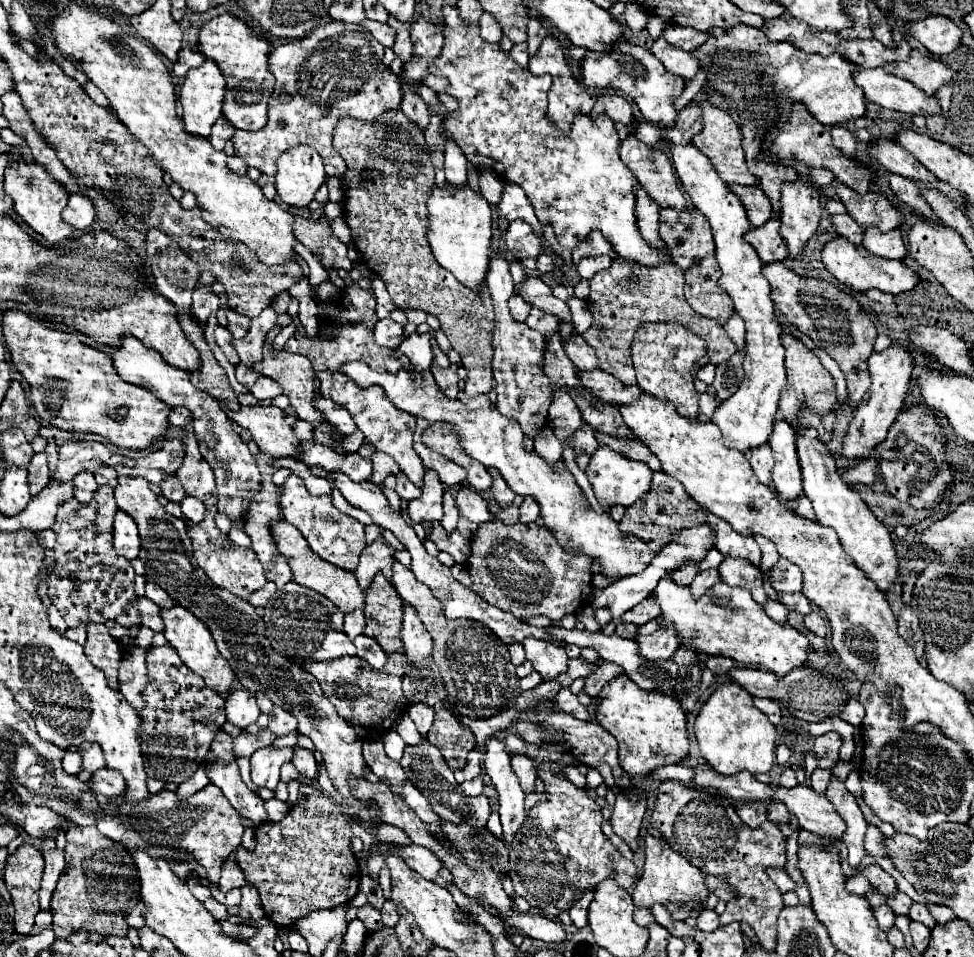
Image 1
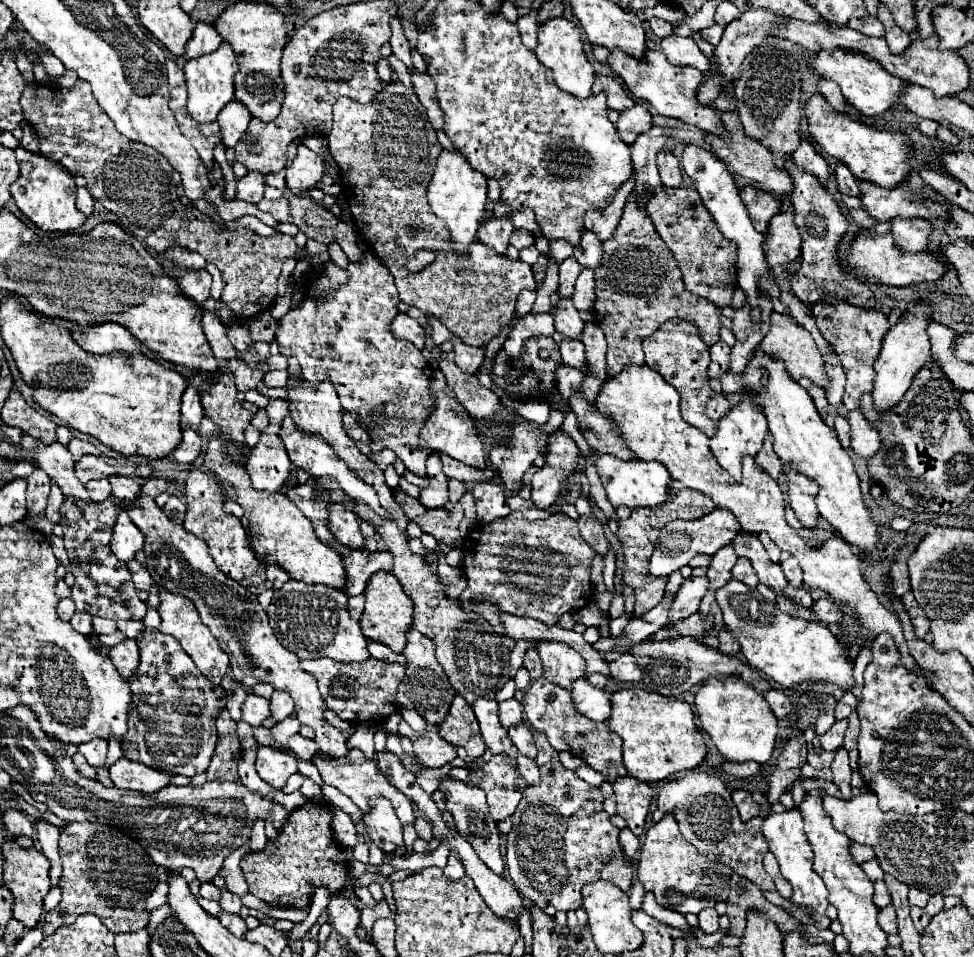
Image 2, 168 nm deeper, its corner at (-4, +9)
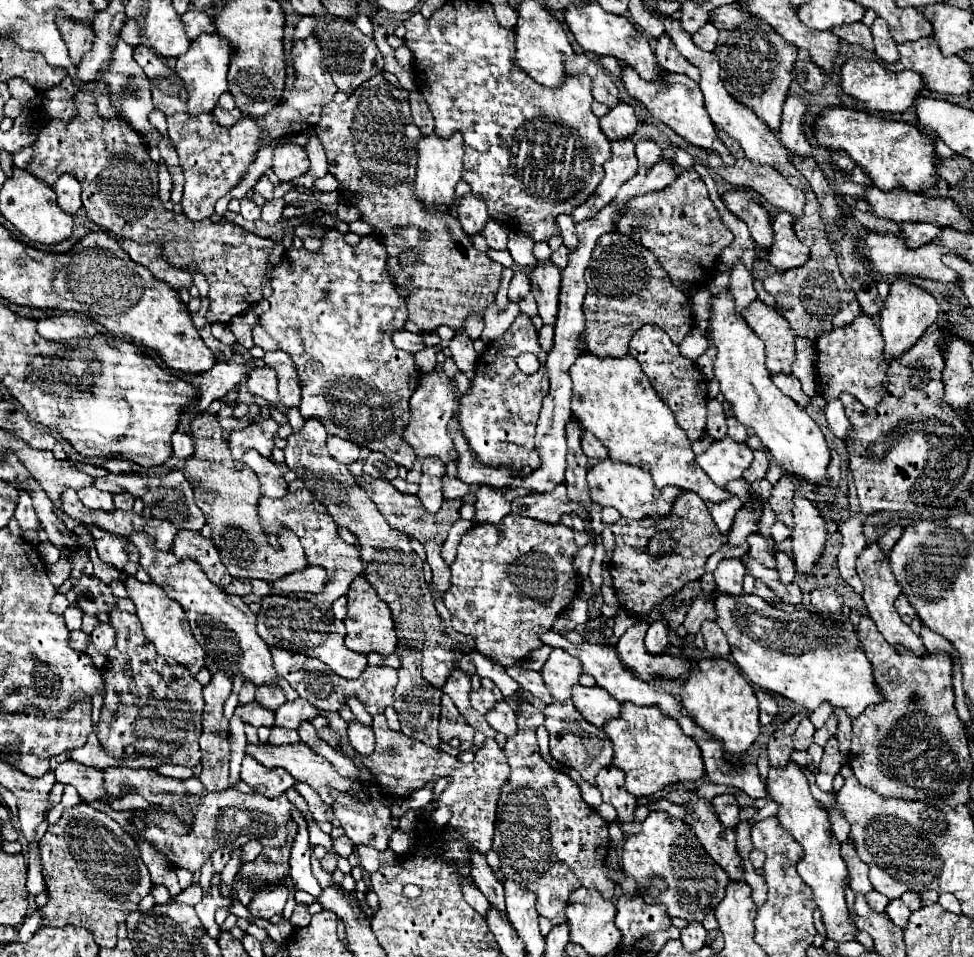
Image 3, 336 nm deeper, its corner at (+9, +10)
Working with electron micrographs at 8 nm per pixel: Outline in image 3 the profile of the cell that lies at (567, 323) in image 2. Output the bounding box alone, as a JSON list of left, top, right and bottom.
[529,259,561,325]

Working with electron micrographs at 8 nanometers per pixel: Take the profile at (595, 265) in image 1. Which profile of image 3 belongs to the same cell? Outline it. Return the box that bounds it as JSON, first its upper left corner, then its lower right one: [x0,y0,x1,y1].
[557,215,577,251]

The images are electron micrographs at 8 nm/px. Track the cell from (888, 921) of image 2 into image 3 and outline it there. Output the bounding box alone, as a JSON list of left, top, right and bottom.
[867,891,889,911]

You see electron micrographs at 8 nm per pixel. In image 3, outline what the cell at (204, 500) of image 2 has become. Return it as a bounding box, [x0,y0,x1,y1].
[173,531,231,589]

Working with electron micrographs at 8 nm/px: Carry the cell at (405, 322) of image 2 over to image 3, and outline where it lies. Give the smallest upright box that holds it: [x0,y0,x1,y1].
[393,331,425,353]

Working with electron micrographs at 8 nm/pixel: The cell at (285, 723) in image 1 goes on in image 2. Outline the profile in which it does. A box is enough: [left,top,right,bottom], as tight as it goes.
[270,690,294,722]

